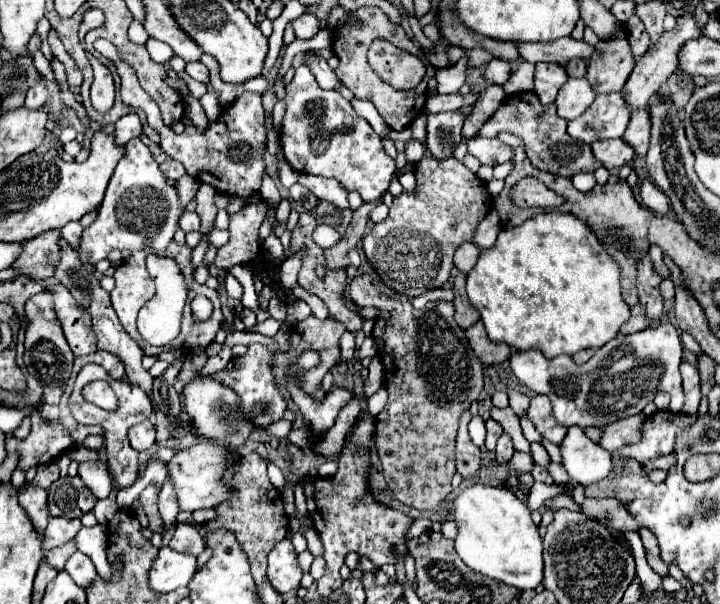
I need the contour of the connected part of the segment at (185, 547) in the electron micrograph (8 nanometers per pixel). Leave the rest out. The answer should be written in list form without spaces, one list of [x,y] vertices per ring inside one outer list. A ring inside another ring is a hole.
[[[179,523],[171,541],[169,541],[169,547],[177,553],[187,553],[187,555],[199,557],[205,551],[205,539],[203,539],[197,525]]]

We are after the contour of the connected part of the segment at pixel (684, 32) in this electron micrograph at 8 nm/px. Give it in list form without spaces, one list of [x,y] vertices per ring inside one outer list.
[[[683,15],[677,19],[677,25],[671,29],[671,31],[665,31],[659,41],[655,45],[649,47],[649,51],[635,63],[621,95],[625,99],[625,105],[631,109],[631,111],[637,111],[641,107],[649,107],[649,99],[659,91],[659,87],[665,83],[665,79],[669,79],[669,75],[677,69],[677,49],[689,41],[689,39],[697,39],[701,33],[697,29],[697,23],[695,23],[695,17],[693,15]]]

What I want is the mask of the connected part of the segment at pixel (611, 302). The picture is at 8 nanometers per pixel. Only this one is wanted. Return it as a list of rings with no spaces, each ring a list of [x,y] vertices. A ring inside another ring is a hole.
[[[557,211],[555,213],[539,213],[533,219],[527,219],[523,225],[501,229],[495,245],[489,247],[489,249],[483,249],[479,253],[475,267],[467,273],[467,295],[469,295],[469,303],[479,311],[481,321],[487,329],[487,335],[493,343],[507,343],[513,351],[539,349],[547,357],[557,357],[557,355],[563,355],[563,353],[573,355],[579,349],[587,349],[587,347],[597,349],[597,347],[605,345],[609,339],[613,339],[619,333],[619,327],[629,319],[629,307],[625,305],[625,301],[621,297],[621,289],[619,289],[617,263],[613,259],[609,259],[603,245],[597,241],[597,237],[591,233],[591,229],[581,219],[575,219],[569,213],[557,213]]]

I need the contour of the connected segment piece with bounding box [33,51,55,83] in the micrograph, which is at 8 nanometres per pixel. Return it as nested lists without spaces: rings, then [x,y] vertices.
[[[35,51],[33,53],[33,61],[35,61],[35,67],[37,67],[37,71],[47,79],[47,81],[55,81],[55,73],[53,73],[53,69],[51,69],[51,65],[49,65],[49,61],[45,59],[45,55],[41,53],[41,51]]]

